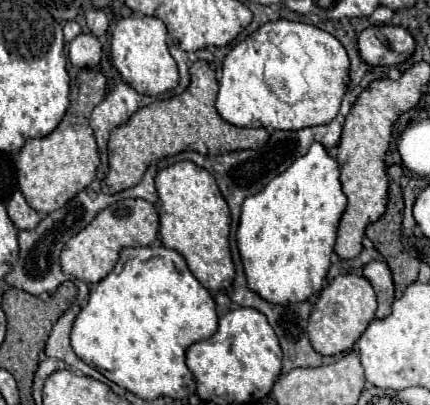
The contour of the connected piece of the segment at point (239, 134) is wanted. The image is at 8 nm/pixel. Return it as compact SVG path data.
M199 60L191 66L189 88L169 100L157 100L141 110L137 110L127 124L111 130L109 138L109 172L103 180L105 194L117 194L133 188L141 182L147 166L159 158L175 156L185 150L195 150L207 156L219 156L225 152L247 150L267 144L269 132L265 128L239 128L225 122L215 110L215 96L219 84L215 70L209 62Z

